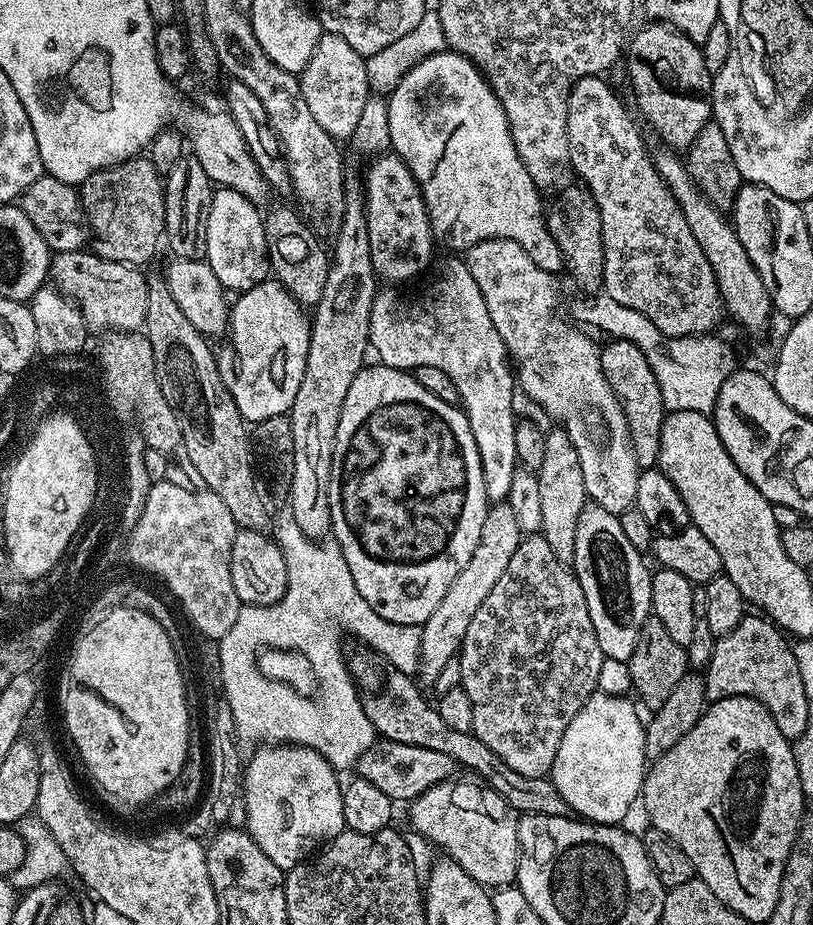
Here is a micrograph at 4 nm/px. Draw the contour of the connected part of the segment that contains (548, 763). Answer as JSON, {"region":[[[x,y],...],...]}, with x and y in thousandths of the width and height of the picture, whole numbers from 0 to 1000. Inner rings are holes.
{"region":[[[652,577],[641,583],[617,625],[598,642],[598,651],[588,655],[563,710],[567,716],[565,743],[578,750],[578,763],[583,763],[581,790],[585,797],[598,802],[627,832],[637,832],[647,841],[674,839],[681,828],[681,815],[686,815],[686,802],[691,802],[691,794],[701,785],[701,776],[734,747],[736,724],[740,724],[745,711],[736,698],[731,672],[726,672],[726,659],[721,659],[721,646],[708,619],[677,595],[677,586],[669,579]]]}

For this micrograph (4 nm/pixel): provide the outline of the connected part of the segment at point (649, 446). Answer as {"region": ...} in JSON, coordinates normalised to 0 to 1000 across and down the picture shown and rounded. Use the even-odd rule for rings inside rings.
{"region":[[[749,366],[747,371],[748,373],[744,371],[738,377],[740,400],[753,423],[768,440],[782,502],[788,508],[808,505],[819,449],[814,422],[809,422],[809,409],[804,409],[804,400],[800,400],[800,391],[792,386],[790,378],[785,378],[785,374],[772,368]]]}

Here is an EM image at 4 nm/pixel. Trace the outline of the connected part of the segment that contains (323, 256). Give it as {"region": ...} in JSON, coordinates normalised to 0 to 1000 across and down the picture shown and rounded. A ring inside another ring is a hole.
{"region":[[[344,221],[333,225],[323,230],[333,297],[370,331],[387,331],[391,322],[396,322],[396,312],[401,310],[405,274],[394,265],[395,256],[363,224],[359,226]]]}

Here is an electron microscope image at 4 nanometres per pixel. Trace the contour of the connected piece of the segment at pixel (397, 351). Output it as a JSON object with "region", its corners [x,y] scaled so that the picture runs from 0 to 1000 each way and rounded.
{"region":[[[569,280],[551,281],[541,290],[536,304],[523,316],[513,320],[496,320],[496,315],[482,309],[466,312],[455,335],[455,361],[453,371],[456,379],[462,381],[461,388],[481,398],[509,400],[514,396],[534,396],[563,417],[566,437],[578,456],[578,469],[583,469],[583,479],[588,481],[588,491],[593,495],[593,521],[598,521],[598,534],[601,542],[624,542],[627,523],[637,505],[632,469],[637,457],[637,446],[632,440],[632,425],[637,415],[632,410],[632,398],[627,392],[625,375],[617,370],[617,361],[608,354],[603,335],[598,335],[598,322],[583,305],[574,284]]]}

